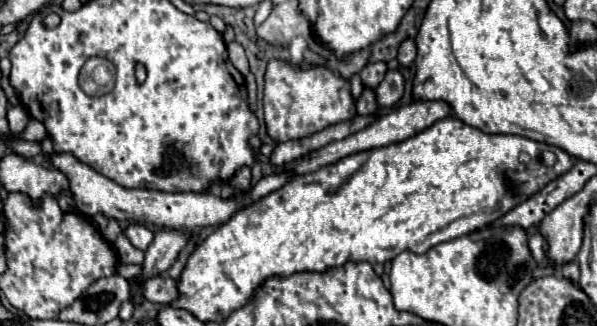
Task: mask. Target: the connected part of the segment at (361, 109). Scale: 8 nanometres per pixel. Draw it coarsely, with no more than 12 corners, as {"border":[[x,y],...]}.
{"border":[[363,86],[357,98],[359,114],[377,112],[379,104],[375,100],[375,90]]}

